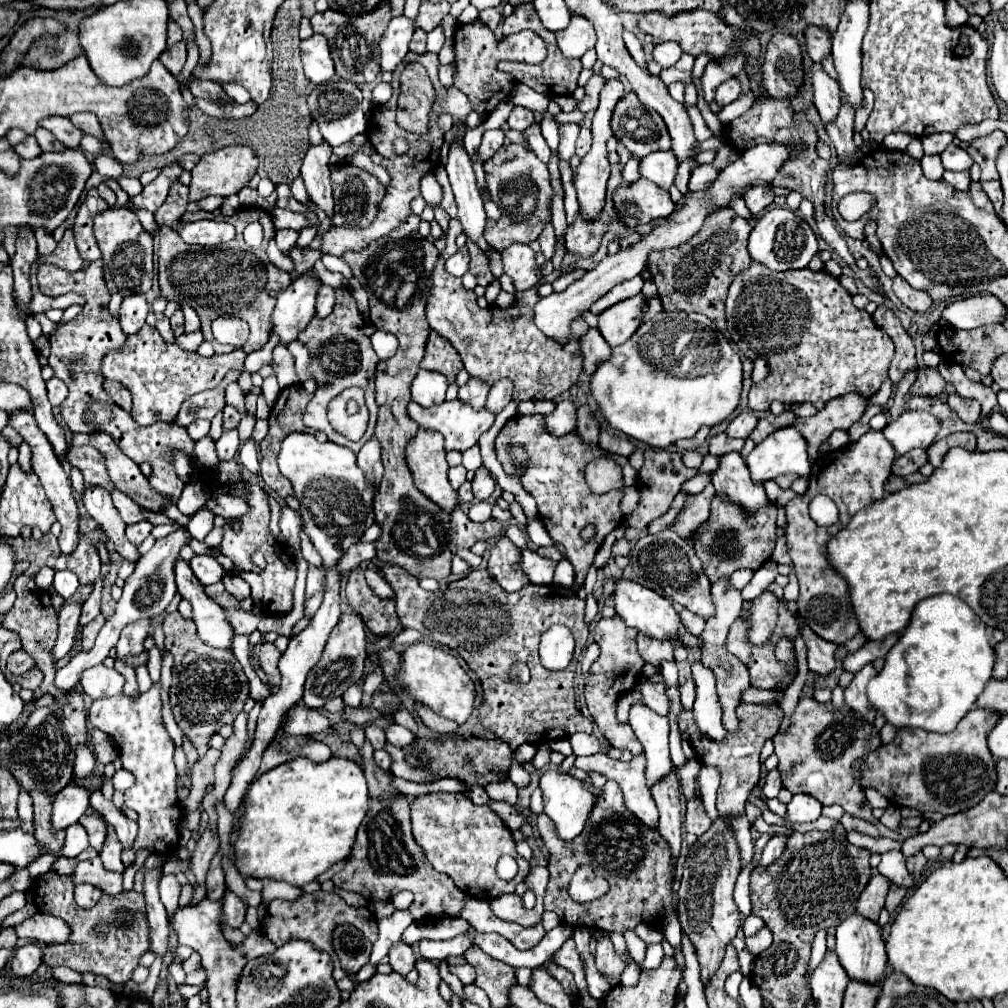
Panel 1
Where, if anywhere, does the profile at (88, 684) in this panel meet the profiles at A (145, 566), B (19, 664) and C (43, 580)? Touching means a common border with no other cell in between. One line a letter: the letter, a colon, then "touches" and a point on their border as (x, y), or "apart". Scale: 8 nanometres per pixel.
A: touches (87, 668)
B: apart
C: apart

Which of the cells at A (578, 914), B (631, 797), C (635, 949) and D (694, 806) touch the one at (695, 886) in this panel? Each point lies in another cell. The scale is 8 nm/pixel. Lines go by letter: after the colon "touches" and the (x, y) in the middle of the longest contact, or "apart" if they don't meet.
A: touches (677, 902)
B: apart
C: apart
D: touches (705, 830)

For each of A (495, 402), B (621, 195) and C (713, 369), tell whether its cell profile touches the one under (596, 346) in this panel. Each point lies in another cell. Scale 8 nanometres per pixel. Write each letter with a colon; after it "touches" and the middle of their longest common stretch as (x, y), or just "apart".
A: apart
B: apart
C: touches (604, 361)

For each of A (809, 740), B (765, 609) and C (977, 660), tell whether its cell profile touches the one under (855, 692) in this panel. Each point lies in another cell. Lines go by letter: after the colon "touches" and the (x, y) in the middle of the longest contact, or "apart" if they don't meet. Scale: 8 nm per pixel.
A: touches (858, 713)
B: apart
C: touches (867, 696)

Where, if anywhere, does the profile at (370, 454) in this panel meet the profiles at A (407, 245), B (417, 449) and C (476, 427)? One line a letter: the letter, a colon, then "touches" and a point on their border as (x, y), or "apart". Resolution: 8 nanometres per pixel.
A: touches (380, 458)
B: apart
C: apart

